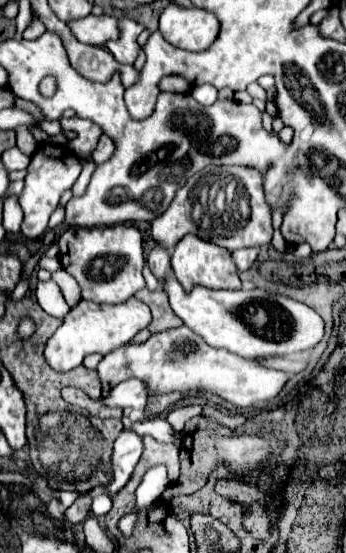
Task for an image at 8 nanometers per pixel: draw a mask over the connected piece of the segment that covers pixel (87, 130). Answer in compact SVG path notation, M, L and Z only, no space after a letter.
M74 116L74 118L60 118L58 122L60 122L60 126L62 126L64 132L68 132L68 130L76 132L76 138L68 142L70 150L76 156L82 156L82 158L90 156L92 150L98 144L98 138L102 136L102 128L98 128L94 122L82 120L78 116Z

